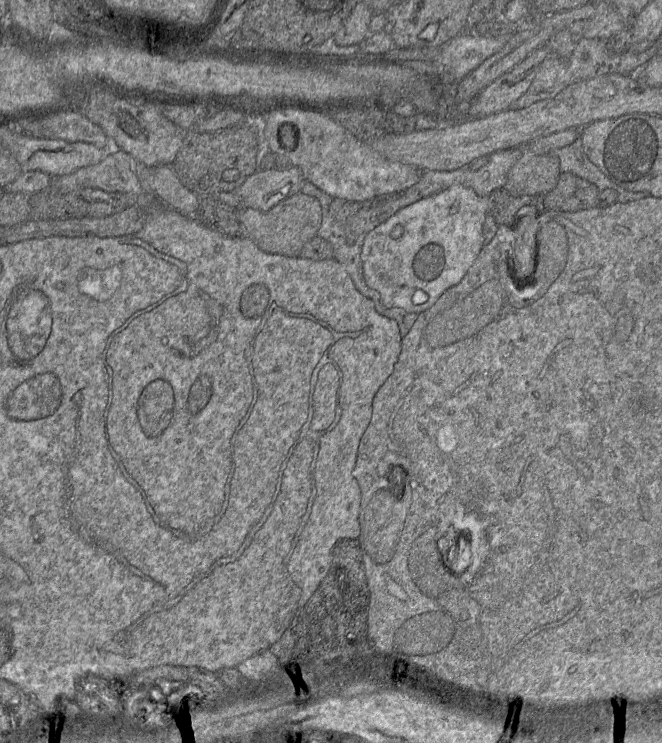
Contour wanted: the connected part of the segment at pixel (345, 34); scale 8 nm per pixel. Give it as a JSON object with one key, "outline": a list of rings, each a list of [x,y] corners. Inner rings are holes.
{"outline":[[[364,1],[359,2],[343,21],[334,39],[339,45],[358,45],[369,35],[369,24],[373,12]]]}

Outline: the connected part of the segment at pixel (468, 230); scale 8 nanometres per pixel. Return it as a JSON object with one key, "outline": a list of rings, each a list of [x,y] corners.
{"outline":[[[461,184],[401,208],[371,230],[363,241],[361,261],[367,285],[380,294],[386,307],[400,307],[417,314],[429,309],[446,290],[463,279],[474,263],[484,246],[483,224],[489,212],[488,198]]]}

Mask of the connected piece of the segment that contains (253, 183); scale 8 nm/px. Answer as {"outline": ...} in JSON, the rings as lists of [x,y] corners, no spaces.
{"outline":[[[296,166],[286,169],[258,169],[238,187],[238,196],[242,207],[266,212],[300,192],[304,180],[302,171]]]}

